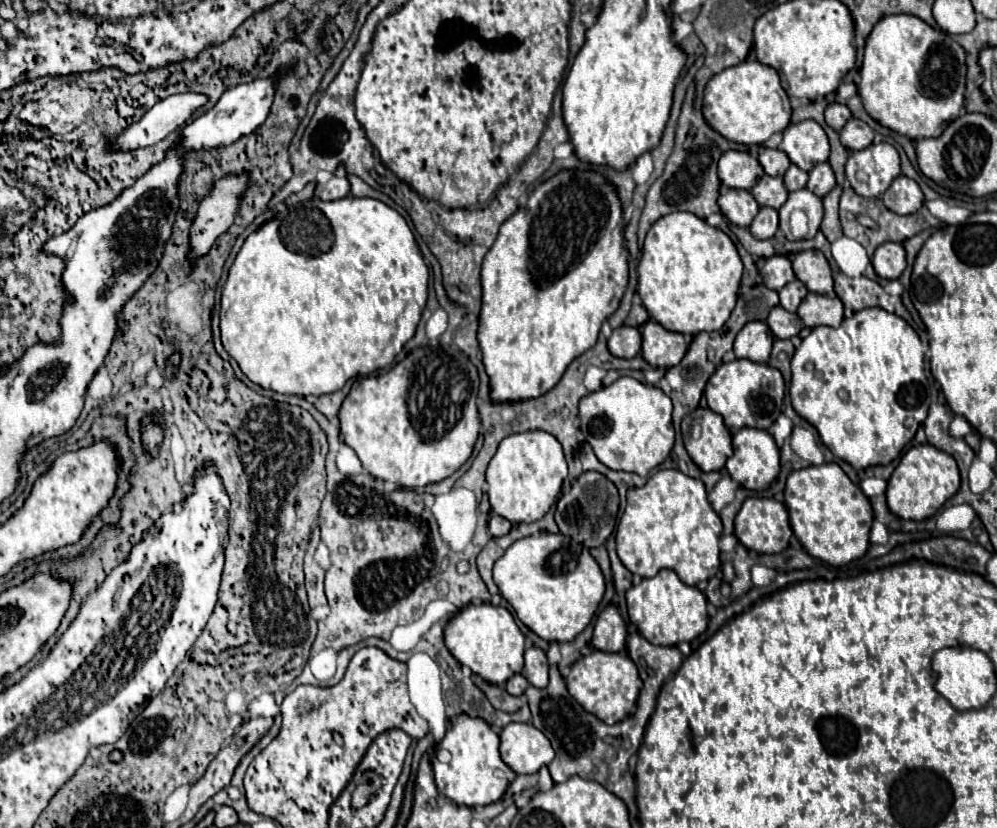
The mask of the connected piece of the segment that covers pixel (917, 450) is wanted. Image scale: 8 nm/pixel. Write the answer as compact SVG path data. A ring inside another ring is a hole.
M925 443L911 447L891 473L891 485L887 485L887 505L899 519L923 521L933 517L945 501L949 501L959 489L959 469L949 453Z

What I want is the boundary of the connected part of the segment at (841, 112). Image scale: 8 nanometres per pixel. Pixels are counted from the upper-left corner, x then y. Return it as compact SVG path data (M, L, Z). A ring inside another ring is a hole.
M833 103L833 105L829 105L827 111L825 111L825 121L827 121L827 125L829 125L831 129L835 129L835 131L841 131L843 125L845 125L849 119L851 119L851 111L849 111L847 105Z

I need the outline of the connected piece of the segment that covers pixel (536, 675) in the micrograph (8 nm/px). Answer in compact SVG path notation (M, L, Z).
M529 647L525 651L525 667L523 667L521 675L529 681L529 685L543 689L549 681L547 671L549 671L549 665L547 665L545 653L539 647Z

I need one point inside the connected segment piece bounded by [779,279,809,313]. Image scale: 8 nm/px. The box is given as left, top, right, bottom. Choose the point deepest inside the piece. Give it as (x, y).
(794, 293)

